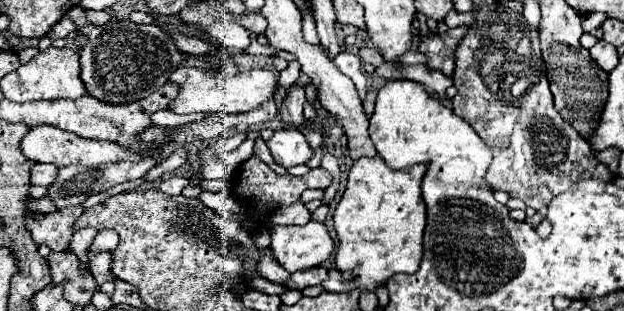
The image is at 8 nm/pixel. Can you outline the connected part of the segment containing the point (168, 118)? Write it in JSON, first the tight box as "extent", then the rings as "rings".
{"extent":[151,110,207,127],"rings":[[[159,110],[155,112],[151,119],[155,125],[162,127],[176,127],[190,122],[200,121],[204,117],[206,117],[207,113],[192,113],[187,115],[179,115],[175,114],[172,111]]]}

